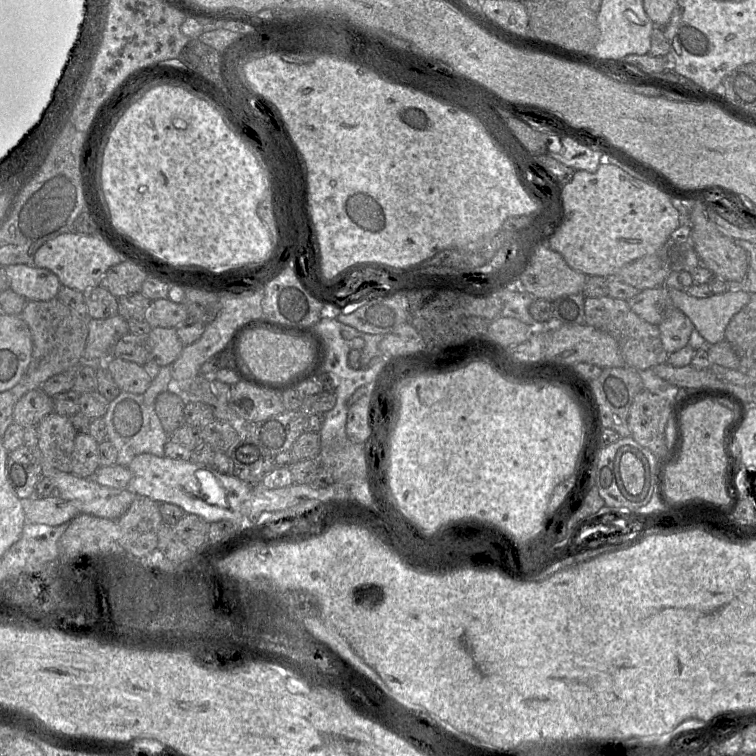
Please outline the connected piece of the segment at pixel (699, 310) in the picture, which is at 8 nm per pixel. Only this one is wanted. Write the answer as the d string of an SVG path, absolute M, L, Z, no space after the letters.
M729 285L729 290L726 292L714 294L708 298L692 297L685 291L674 287L668 287L667 291L674 303L674 307L692 321L694 328L709 345L714 345L725 339L725 330L730 320L750 301L750 293L746 291L744 285Z

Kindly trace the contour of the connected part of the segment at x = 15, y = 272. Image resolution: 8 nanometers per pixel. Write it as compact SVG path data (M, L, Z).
M22 264L4 266L10 280L10 289L27 301L48 301L56 298L62 286L49 270Z

